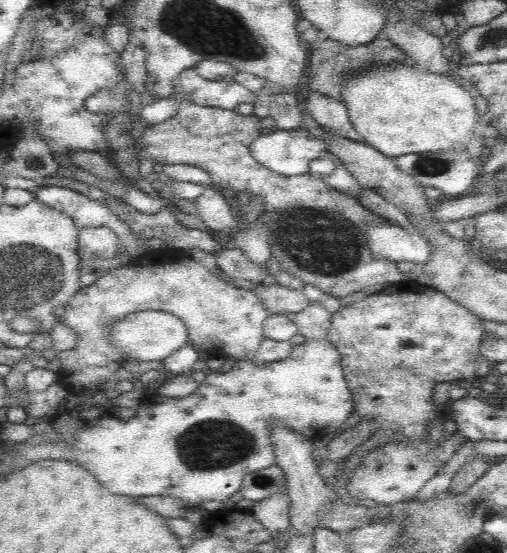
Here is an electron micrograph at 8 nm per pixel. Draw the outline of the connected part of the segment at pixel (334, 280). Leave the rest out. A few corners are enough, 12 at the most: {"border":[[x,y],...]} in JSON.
{"border":[[194,104],[138,160],[189,164],[258,197],[271,256],[325,295],[402,282],[367,241],[380,213],[249,146],[255,115]]}

